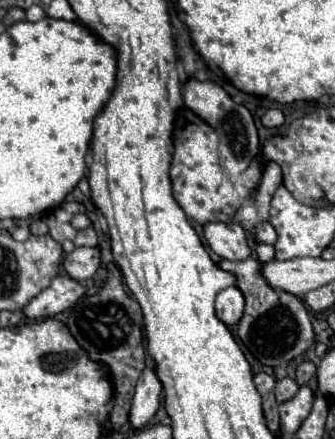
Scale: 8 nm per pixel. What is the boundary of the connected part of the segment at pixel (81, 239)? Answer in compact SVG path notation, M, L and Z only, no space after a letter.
M93 228L79 230L77 236L75 236L75 240L73 240L73 244L75 246L89 246L89 248L97 246L97 234L95 234L95 230Z

